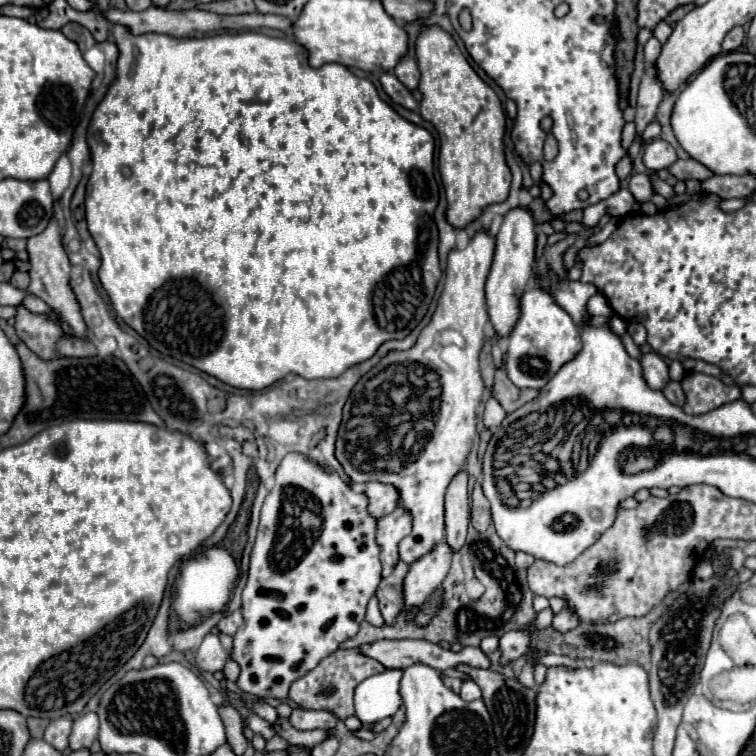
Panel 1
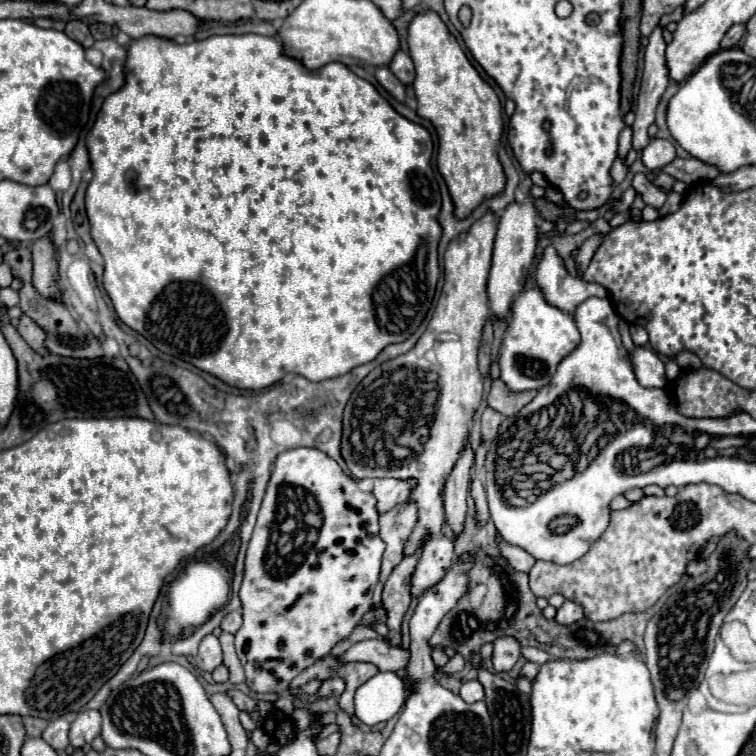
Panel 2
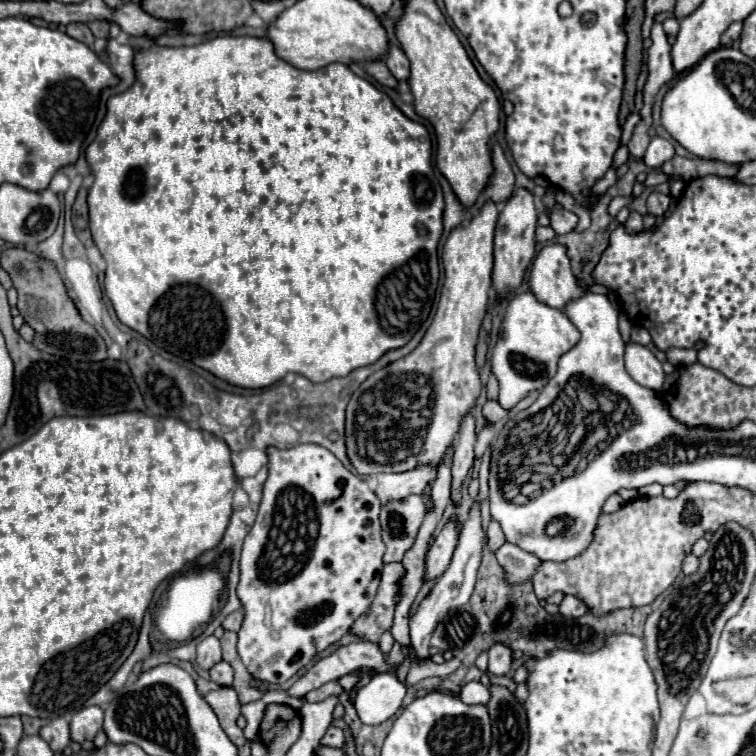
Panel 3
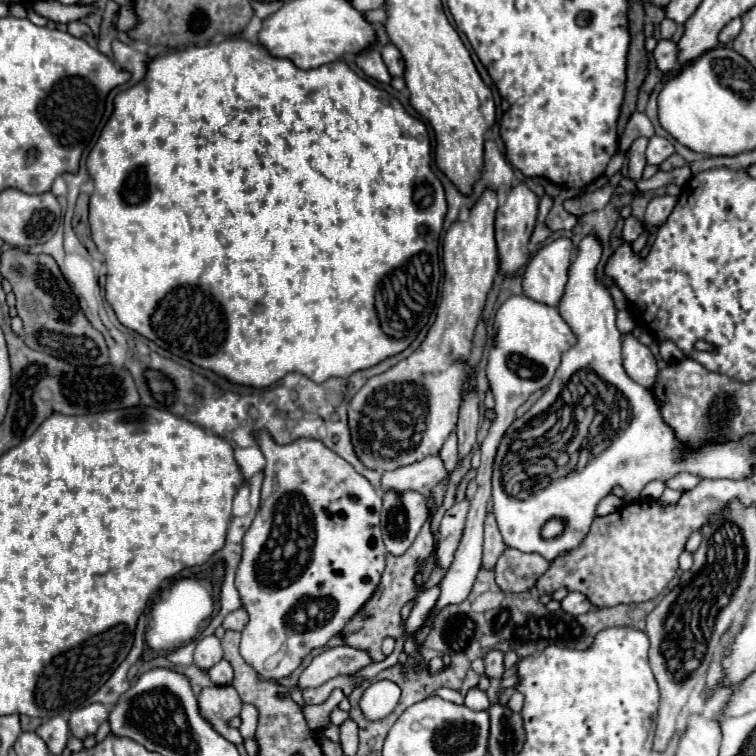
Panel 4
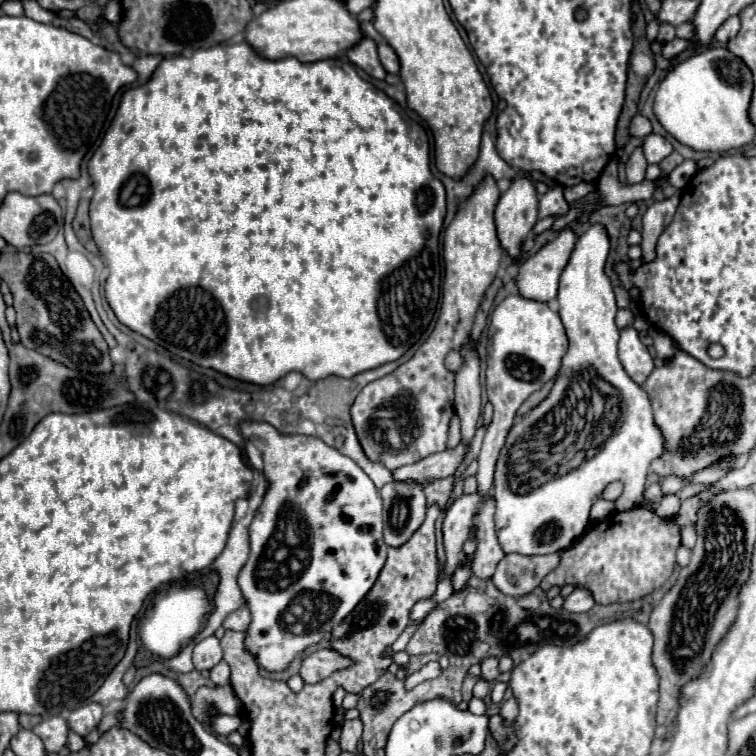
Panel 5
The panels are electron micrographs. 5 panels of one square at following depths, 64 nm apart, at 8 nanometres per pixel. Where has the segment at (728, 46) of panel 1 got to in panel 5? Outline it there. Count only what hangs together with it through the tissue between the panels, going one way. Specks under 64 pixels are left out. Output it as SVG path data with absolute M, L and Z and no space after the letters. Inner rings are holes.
M732 16L732 18L728 18L720 28L718 28L718 32L716 32L716 40L720 42L720 44L726 44L730 38L734 38L736 34L738 34L738 30L740 30L740 18L738 16Z

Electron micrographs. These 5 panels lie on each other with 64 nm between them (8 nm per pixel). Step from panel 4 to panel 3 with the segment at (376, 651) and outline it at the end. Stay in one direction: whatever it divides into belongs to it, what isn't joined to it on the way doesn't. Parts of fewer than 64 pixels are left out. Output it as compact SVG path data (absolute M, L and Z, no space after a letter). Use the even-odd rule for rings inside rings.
M386 564L382 570L382 582L378 588L378 594L368 608L364 616L360 616L350 632L358 634L362 640L378 642L380 634L384 630L390 630L392 624L392 614L394 614L394 604L398 600L398 584L396 580L402 574L402 564Z

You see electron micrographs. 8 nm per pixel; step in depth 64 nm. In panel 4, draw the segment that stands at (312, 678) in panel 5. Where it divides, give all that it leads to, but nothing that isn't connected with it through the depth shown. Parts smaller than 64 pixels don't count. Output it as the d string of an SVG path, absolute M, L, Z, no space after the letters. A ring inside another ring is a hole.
M338 646L322 652L316 656L310 666L304 668L298 686L302 690L306 688L316 688L324 682L328 682L334 676L344 676L344 674L354 674L366 664L372 664L372 656L366 650L358 650L352 646Z

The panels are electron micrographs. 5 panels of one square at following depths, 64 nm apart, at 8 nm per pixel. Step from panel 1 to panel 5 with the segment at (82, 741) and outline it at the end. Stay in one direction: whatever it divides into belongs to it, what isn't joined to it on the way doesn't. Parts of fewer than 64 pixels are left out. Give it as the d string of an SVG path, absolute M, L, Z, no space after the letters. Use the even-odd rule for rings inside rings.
M92 702L92 704L86 704L82 708L72 710L72 714L68 718L68 726L78 736L86 736L86 734L90 734L98 726L102 716L104 716L104 708L100 704Z

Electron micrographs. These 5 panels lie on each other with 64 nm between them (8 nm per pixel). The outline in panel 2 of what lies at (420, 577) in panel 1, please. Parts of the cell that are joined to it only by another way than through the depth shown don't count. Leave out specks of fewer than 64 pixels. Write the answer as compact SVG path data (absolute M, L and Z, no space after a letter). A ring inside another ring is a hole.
M438 536L432 538L416 564L416 570L410 578L410 594L412 598L420 598L426 590L430 590L434 584L438 584L446 572L452 568L454 560L454 542L450 538Z

